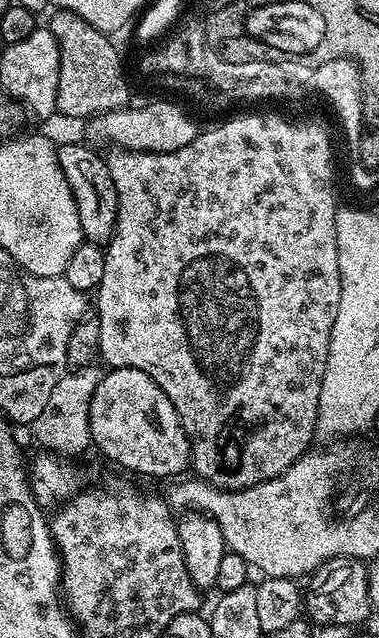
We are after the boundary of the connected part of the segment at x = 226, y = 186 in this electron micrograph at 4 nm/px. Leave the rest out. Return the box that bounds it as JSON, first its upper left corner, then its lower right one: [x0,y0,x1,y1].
[97,115,341,491]

